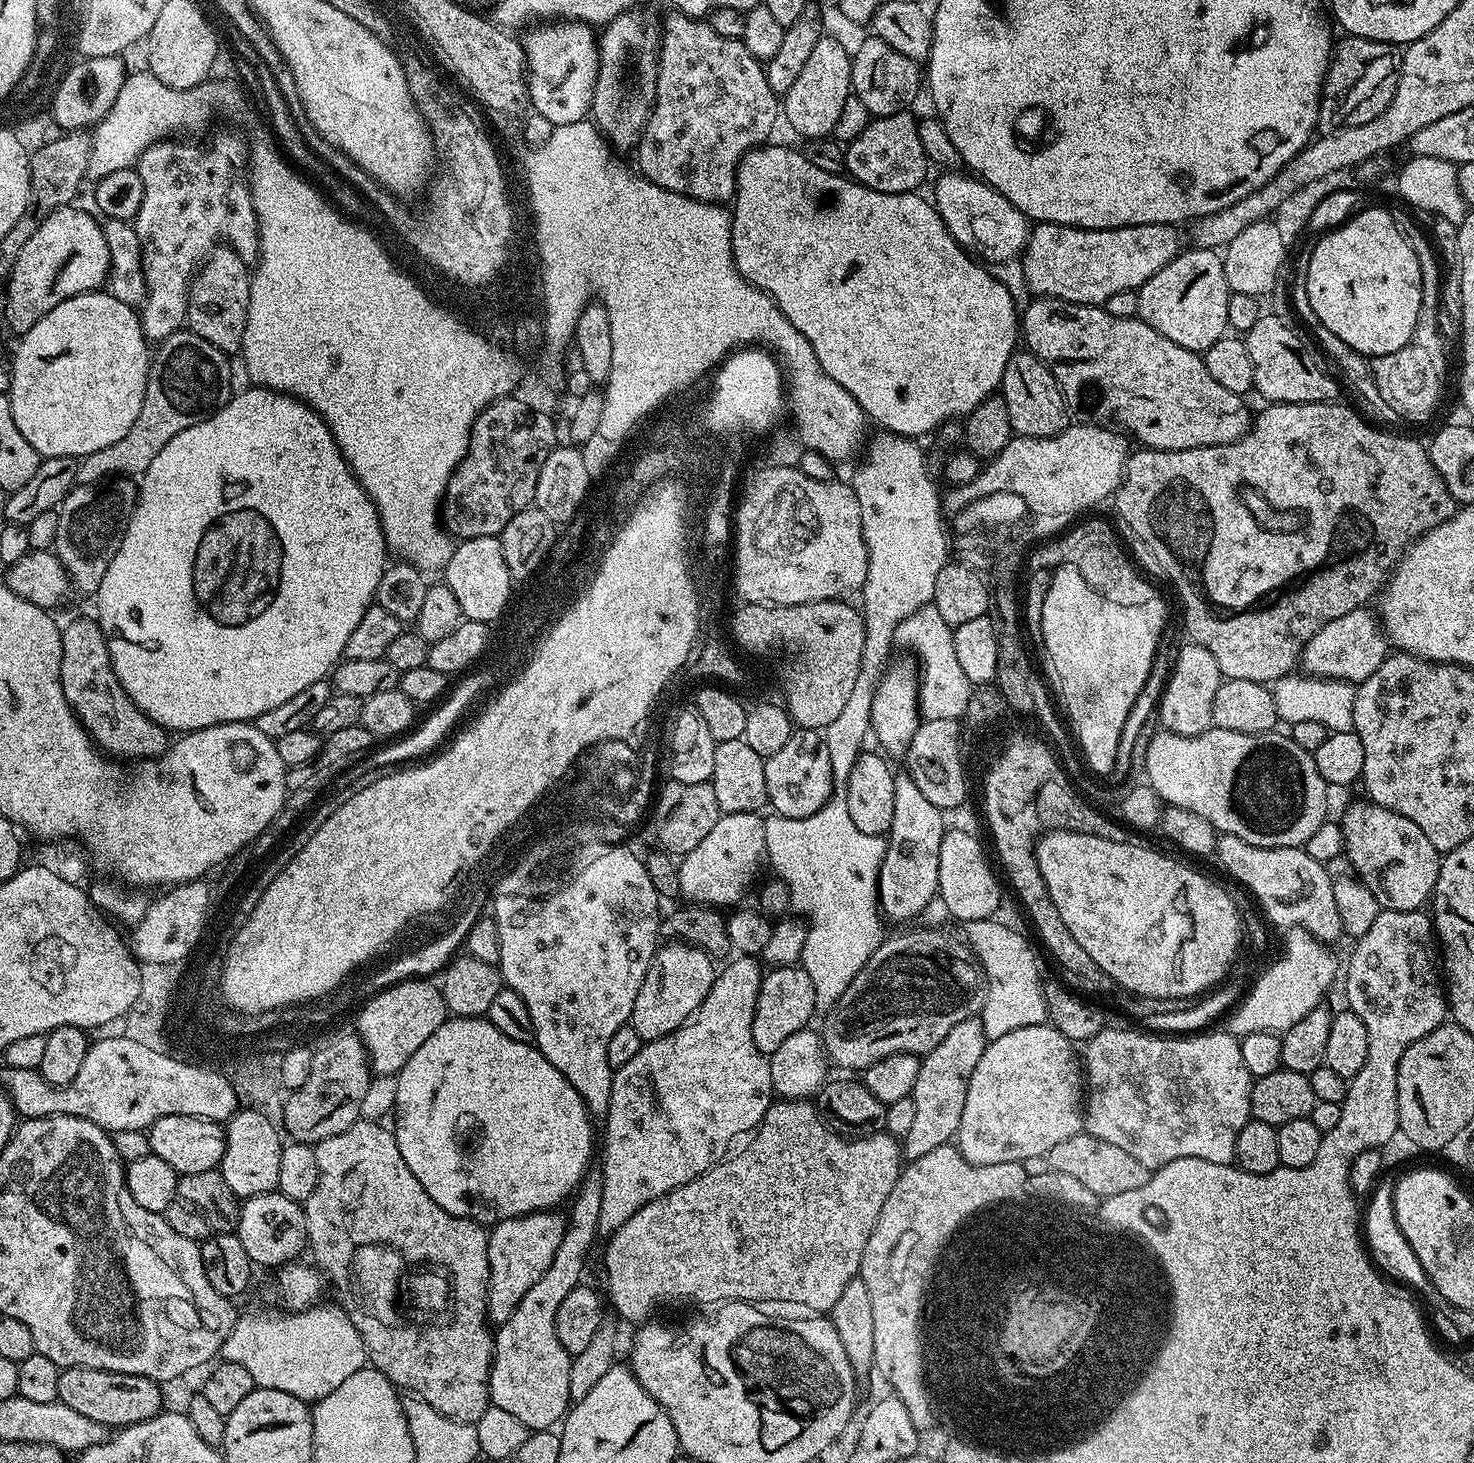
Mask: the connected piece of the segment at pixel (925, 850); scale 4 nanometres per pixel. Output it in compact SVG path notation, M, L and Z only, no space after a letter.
M907 774L897 775L894 782L894 822L886 837L886 847L880 877L878 899L880 911L892 920L912 920L928 903L937 899L938 854L946 831L945 813L922 795Z

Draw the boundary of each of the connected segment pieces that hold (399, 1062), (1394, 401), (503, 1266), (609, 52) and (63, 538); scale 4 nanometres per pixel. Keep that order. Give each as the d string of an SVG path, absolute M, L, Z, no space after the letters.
M424 978L401 980L400 983L376 993L359 1009L359 1012L362 1010L356 1020L355 1031L368 1051L375 1075L396 1076L402 1070L402 1066L410 1062L410 1054L414 1054L414 1050L418 1050L418 1046L422 1046L422 1042L426 1042L426 1038L430 1038L430 1034L434 1034L434 1030L438 1030L438 1026L442 1026L445 1020L449 1019L450 1013L439 987L435 983L427 982L429 981Z
M1393 211L1392 217L1402 238L1408 236L1406 242L1410 242L1410 250L1416 252L1418 266L1422 270L1422 306L1410 342L1406 342L1402 350L1394 350L1394 354L1382 354L1375 357L1370 364L1370 376L1374 381L1379 403L1384 403L1390 411L1397 412L1408 420L1424 420L1439 406L1440 399L1444 396L1444 379L1448 376L1448 356L1444 353L1444 340L1440 337L1440 312L1436 309L1440 304L1440 268L1436 265L1437 253L1434 248L1424 248L1424 241L1428 239L1428 236L1420 231L1419 226L1404 212Z
M549 1210L547 1212L531 1212L529 1216L519 1216L513 1220L503 1220L491 1225L488 1232L488 1319L493 1325L499 1326L518 1310L518 1302L526 1298L526 1290L550 1270L550 1262L554 1262L554 1254L558 1254L558 1246L564 1237L564 1226L566 1220L559 1211Z
M633 10L603 25L598 36L600 61L594 86L592 111L595 131L613 149L635 149L656 101L656 73L662 55L662 24L652 12Z
M116 478L103 486L77 486L69 492L58 509L58 538L54 545L56 557L68 571L68 583L80 592L95 594L102 586L102 577L110 566L126 526L136 508L138 484L132 478Z

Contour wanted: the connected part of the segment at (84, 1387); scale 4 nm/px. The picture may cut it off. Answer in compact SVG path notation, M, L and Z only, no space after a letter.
M65 1368L58 1378L58 1400L78 1410L86 1418L105 1424L109 1430L119 1430L130 1424L146 1422L165 1407L161 1385L145 1376L107 1372L97 1368Z

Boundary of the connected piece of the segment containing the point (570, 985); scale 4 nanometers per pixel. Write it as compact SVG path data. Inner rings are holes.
M625 846L600 855L564 896L556 896L556 900L548 900L548 904L500 900L498 967L503 983L526 1002L526 1010L530 1010L534 1022L536 1047L558 1069L562 1078L578 1090L593 1117L608 1115L614 1070L610 1062L606 1062L606 1050L615 1032L631 1021L634 998L638 998L638 990L642 990L642 982L656 956L662 919L660 905L662 899L655 892L643 859Z

